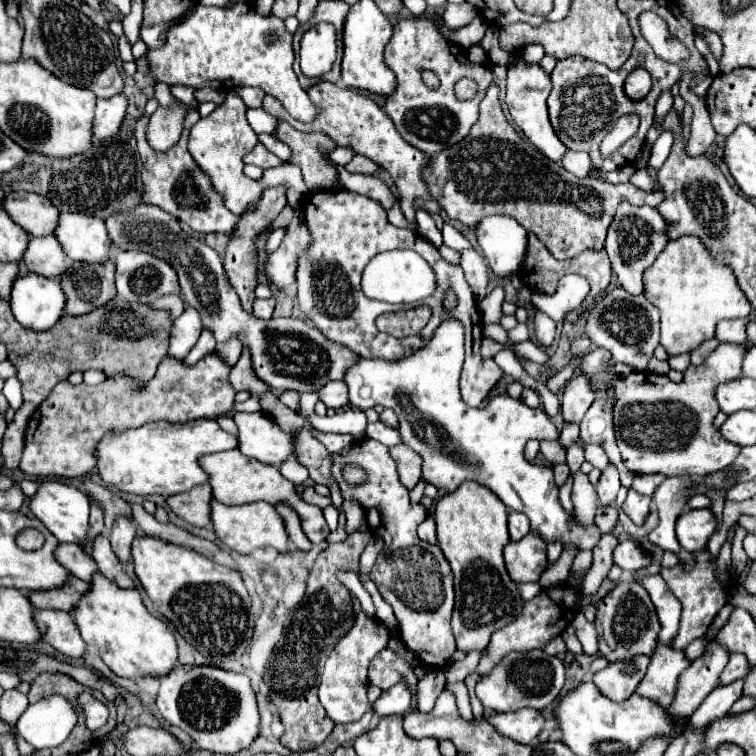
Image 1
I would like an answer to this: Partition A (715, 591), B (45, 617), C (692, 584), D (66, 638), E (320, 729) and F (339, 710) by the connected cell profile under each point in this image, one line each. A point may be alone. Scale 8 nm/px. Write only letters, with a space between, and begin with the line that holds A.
A C
B D
E
F

